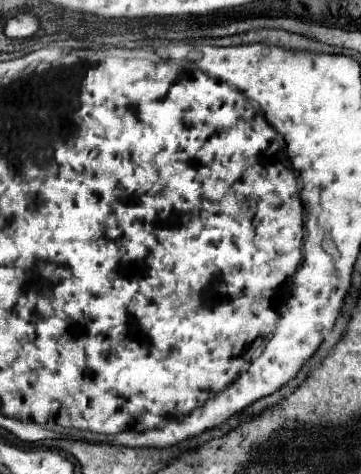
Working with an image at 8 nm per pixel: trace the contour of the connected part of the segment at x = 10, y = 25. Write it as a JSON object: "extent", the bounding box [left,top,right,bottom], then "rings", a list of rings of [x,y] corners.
{"extent":[5,13,39,39],"rings":[[[19,13],[5,25],[5,35],[11,39],[27,39],[39,29],[39,21],[33,13]]]}

